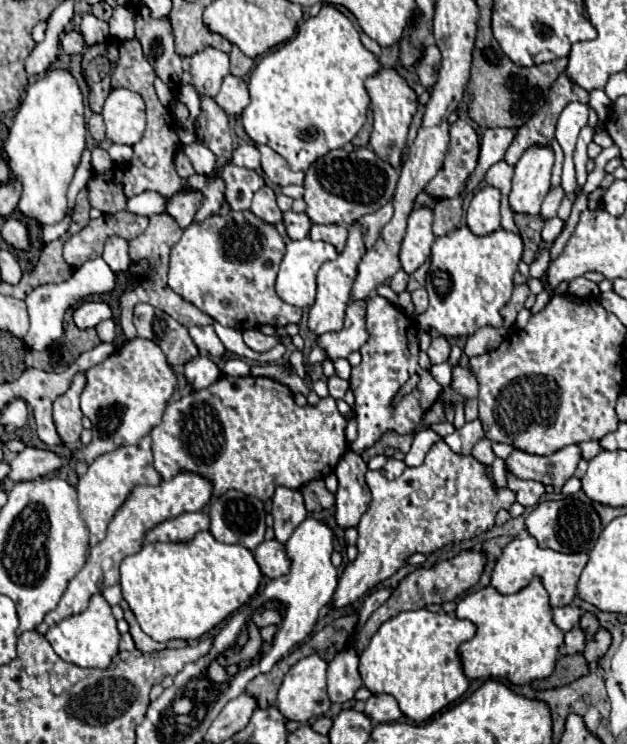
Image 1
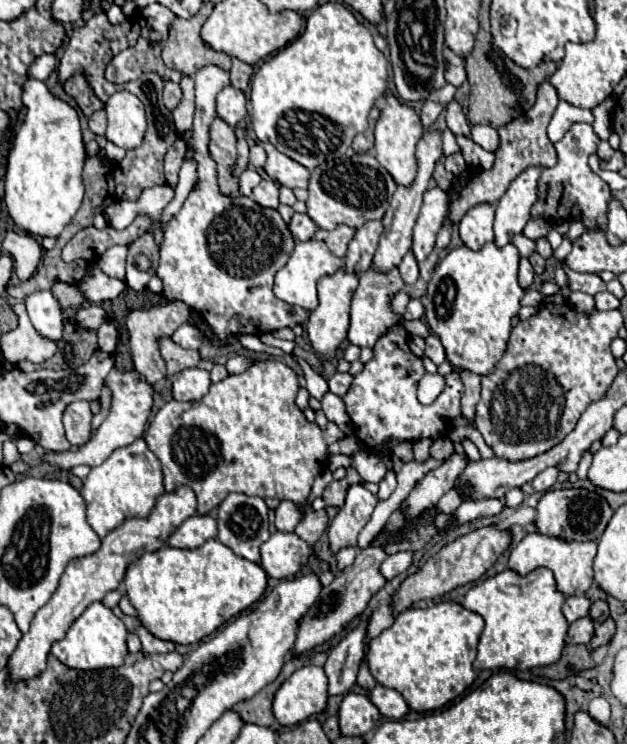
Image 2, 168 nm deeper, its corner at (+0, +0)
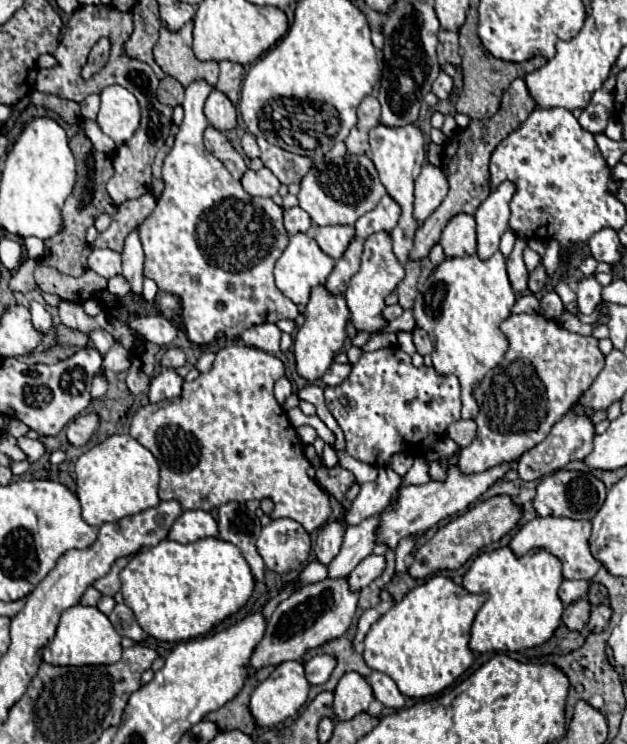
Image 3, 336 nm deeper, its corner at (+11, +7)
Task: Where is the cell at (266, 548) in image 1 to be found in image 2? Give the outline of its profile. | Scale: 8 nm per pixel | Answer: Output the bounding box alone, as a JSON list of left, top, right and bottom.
[262,531,312,579]

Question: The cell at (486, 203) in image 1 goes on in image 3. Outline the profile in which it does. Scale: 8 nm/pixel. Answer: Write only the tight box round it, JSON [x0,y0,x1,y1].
[441,214,477,256]

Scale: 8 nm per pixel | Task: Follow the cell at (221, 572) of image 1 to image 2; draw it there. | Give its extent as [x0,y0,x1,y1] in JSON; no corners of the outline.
[124,539,266,645]

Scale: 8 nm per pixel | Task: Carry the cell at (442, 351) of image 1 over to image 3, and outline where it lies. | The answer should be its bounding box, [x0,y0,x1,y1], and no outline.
[413,328,433,356]

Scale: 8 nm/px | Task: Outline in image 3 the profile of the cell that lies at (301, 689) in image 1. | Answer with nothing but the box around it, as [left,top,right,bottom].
[251,662,309,726]

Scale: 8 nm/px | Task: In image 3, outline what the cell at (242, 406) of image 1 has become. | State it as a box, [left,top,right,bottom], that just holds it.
[131,344,331,532]

